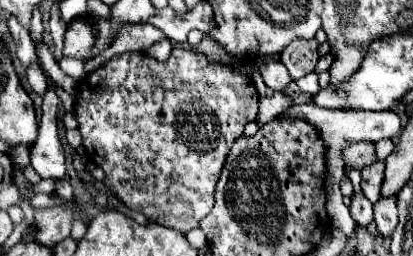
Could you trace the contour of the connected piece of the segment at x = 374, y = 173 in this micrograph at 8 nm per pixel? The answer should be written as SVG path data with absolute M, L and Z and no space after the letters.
M373 162L371 166L363 168L363 182L361 182L361 190L363 194L375 204L381 196L381 184L383 184L383 170L385 164L383 162Z

